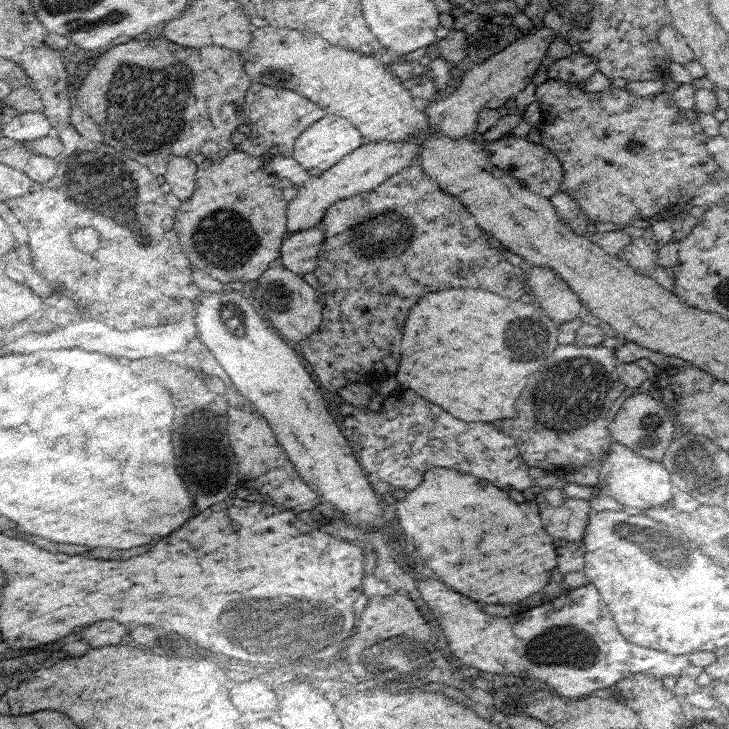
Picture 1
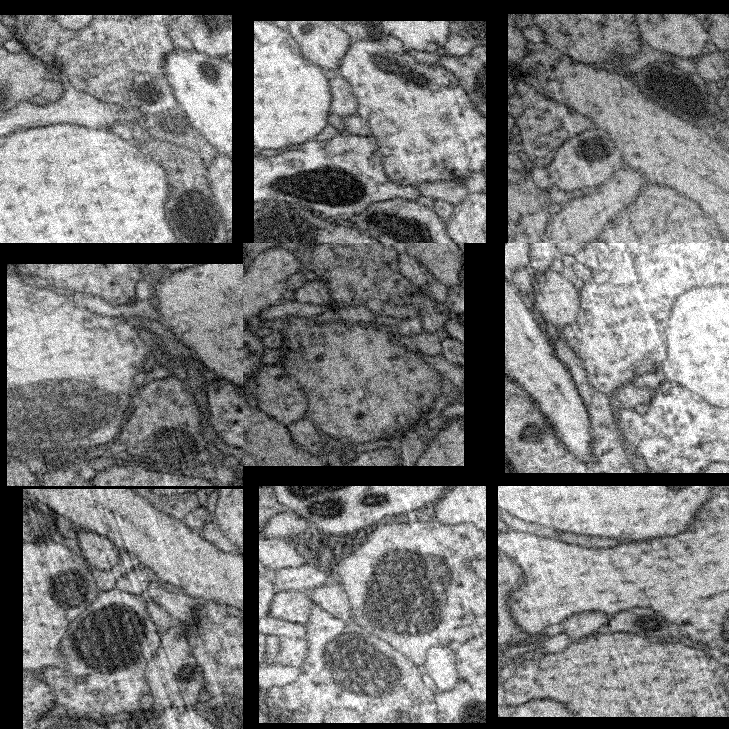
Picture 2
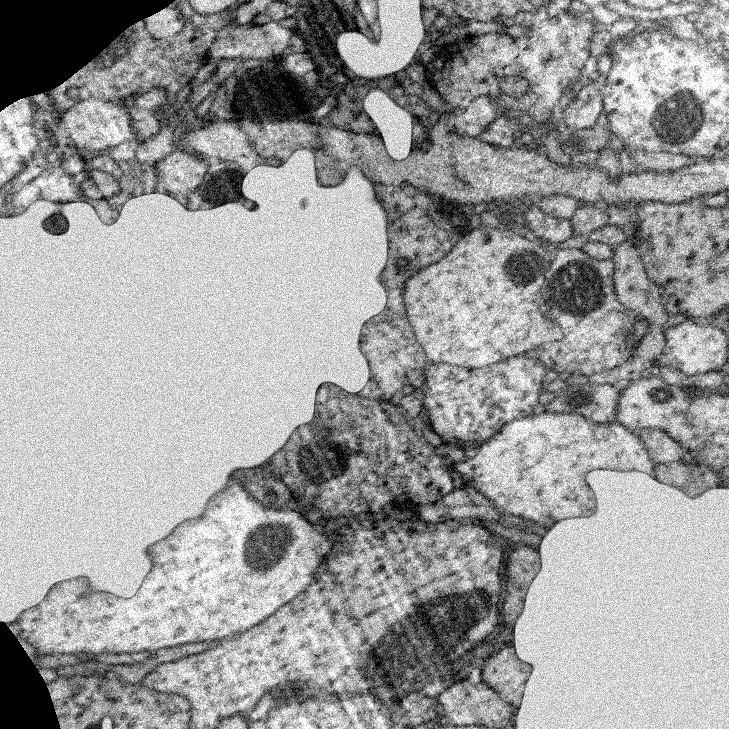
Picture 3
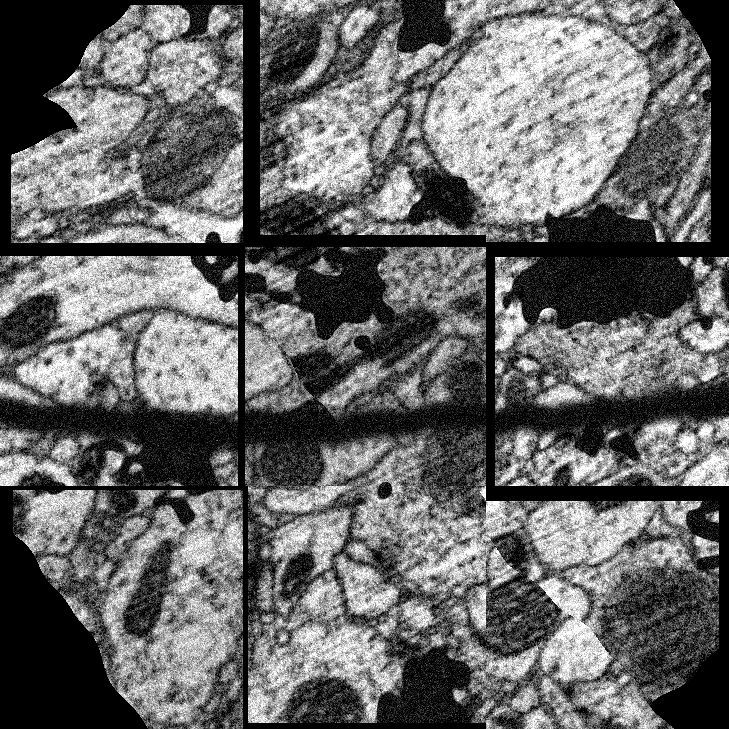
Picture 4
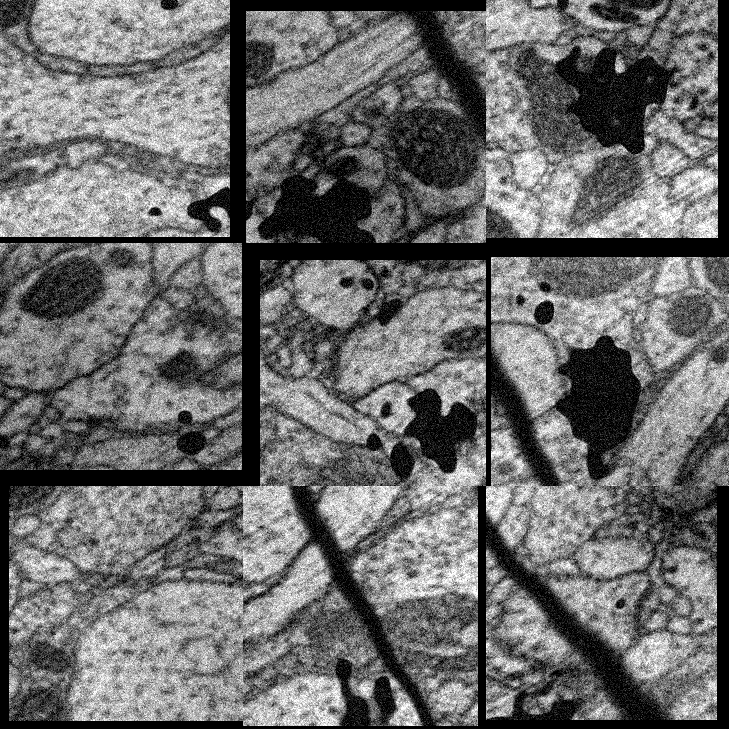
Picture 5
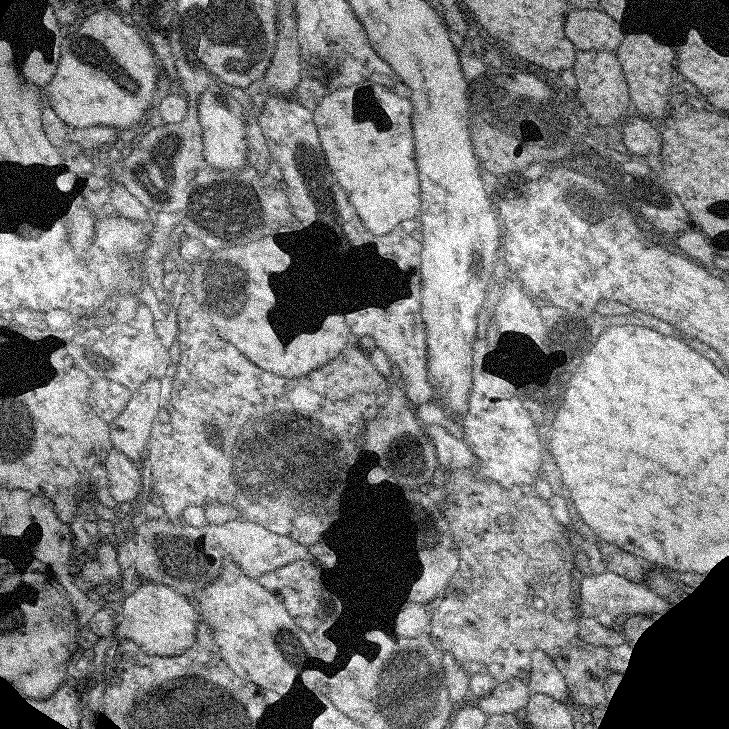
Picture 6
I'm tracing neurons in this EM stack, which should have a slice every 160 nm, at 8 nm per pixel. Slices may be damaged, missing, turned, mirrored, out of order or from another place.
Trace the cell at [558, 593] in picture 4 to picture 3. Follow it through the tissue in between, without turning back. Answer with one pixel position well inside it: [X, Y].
[268, 40]

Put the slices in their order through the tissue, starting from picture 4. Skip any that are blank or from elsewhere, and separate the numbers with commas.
4, 6, 5, 1, 2, 3

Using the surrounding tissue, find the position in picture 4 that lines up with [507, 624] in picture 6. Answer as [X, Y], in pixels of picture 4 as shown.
[664, 357]

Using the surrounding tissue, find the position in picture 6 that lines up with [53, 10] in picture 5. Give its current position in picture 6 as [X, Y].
[609, 356]

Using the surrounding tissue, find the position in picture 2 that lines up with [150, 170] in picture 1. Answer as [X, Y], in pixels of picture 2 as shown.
[408, 650]

